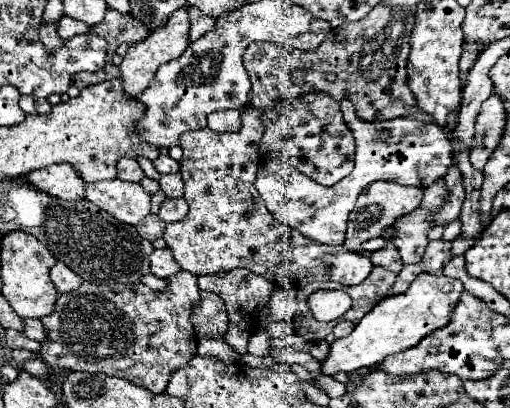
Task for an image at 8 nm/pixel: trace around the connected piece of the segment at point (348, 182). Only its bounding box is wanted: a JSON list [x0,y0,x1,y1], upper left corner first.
[256,100,453,246]

